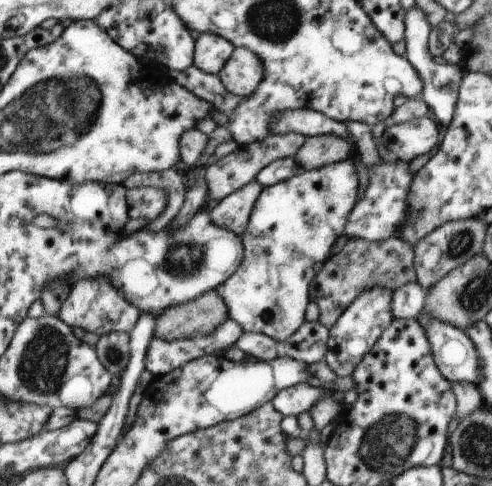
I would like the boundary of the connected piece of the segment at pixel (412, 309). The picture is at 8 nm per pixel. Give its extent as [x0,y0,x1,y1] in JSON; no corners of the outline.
[392,280,428,319]

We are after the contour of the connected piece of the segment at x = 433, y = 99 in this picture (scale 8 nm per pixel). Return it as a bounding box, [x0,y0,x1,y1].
[404,5,464,128]

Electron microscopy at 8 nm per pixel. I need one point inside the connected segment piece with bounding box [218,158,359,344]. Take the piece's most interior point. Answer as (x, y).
(294, 225)

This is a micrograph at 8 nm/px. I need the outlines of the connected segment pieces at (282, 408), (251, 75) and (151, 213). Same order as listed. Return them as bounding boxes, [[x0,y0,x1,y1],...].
[[271,383,345,418],[217,47,265,97],[128,188,166,220]]

